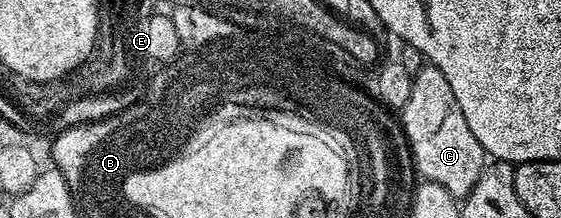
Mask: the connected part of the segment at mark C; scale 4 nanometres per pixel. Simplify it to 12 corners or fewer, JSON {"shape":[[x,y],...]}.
{"shape":[[446,74],[412,77],[402,127],[415,171],[457,200],[486,163]]}

